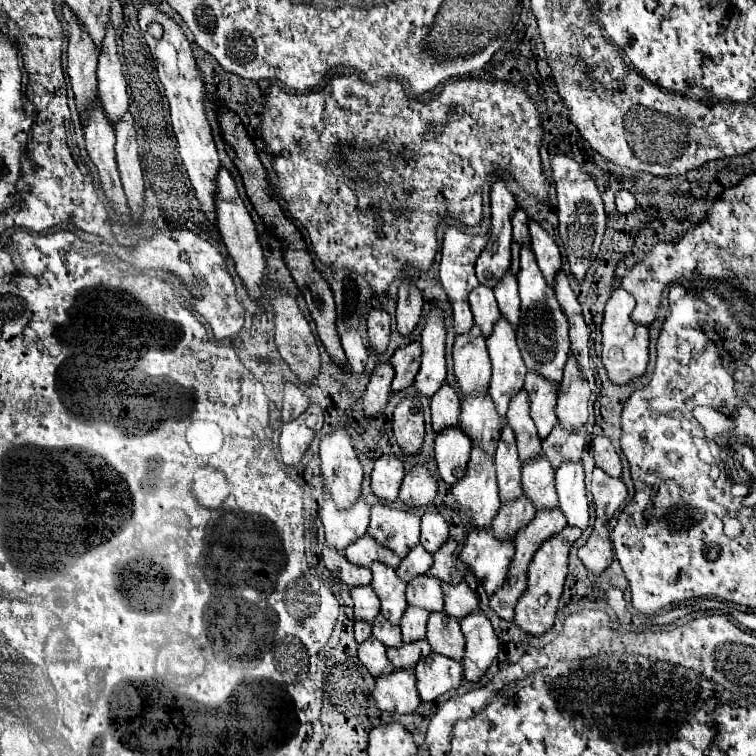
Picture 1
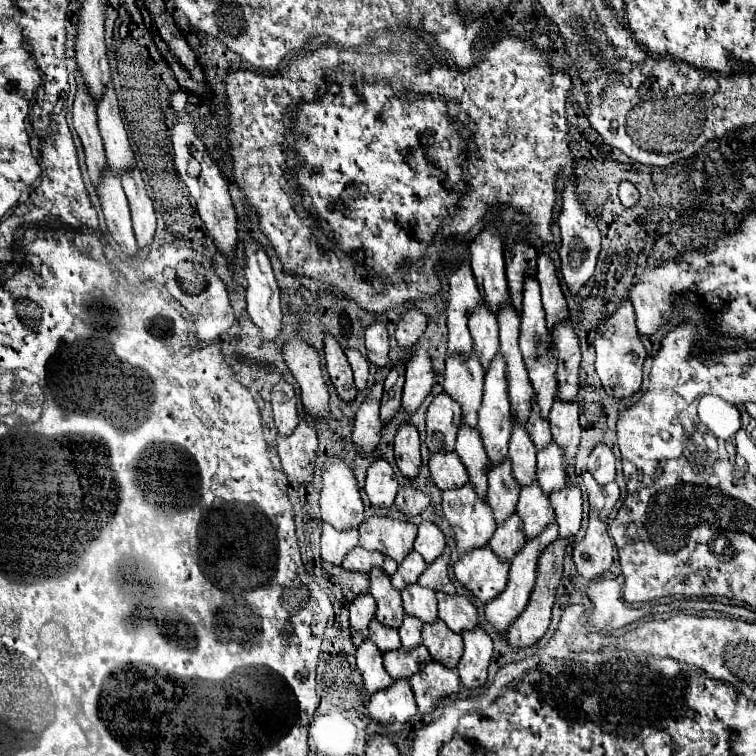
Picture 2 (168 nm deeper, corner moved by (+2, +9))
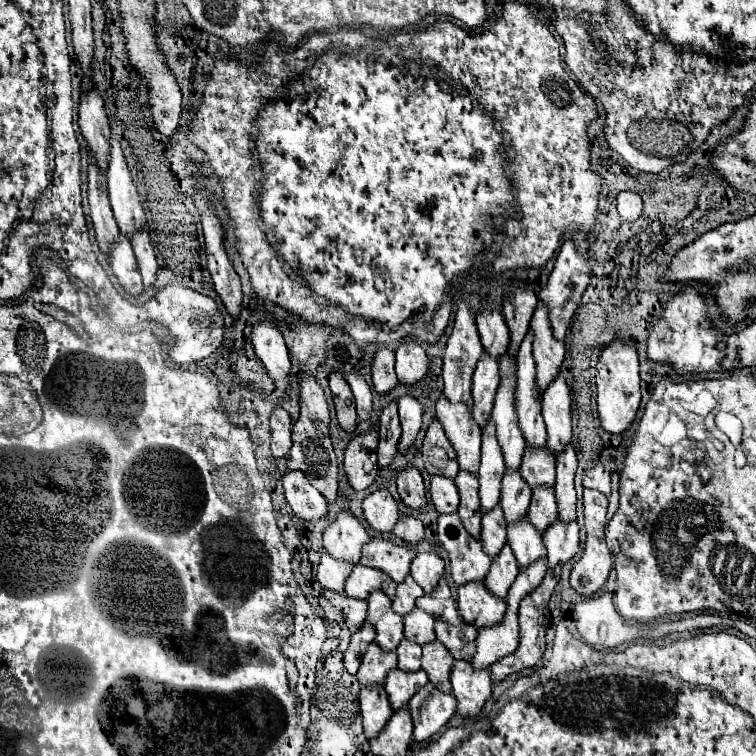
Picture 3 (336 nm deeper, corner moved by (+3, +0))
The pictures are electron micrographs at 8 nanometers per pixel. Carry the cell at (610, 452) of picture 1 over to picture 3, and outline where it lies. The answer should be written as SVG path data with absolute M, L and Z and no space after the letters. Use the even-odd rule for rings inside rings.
M596 464L592 470L586 472L584 488L594 488L604 496L610 496L610 470L604 464Z

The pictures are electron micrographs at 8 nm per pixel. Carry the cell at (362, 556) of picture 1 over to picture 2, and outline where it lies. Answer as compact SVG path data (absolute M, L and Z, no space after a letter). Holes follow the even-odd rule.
M355 547L343 561L343 565L347 571L359 571L359 573L369 573L373 567L383 569L389 577L397 571L397 563L393 563L389 557L381 555L381 553L371 553L371 551L363 551L363 547Z

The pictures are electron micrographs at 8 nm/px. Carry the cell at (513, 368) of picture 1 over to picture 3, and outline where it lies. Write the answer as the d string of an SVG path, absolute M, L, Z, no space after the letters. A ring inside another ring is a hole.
M492 418L482 428L482 460L478 470L480 482L480 510L486 512L494 508L500 500L500 482L506 470L504 456L500 452L500 444L496 440L496 426Z

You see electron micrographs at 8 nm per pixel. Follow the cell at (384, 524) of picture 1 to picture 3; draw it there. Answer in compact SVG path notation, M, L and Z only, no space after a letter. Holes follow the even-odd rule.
M374 536L368 540L368 544L364 544L360 564L378 568L386 572L394 582L402 582L410 572L410 564L414 556L416 556L416 550L408 546L398 546L390 540Z

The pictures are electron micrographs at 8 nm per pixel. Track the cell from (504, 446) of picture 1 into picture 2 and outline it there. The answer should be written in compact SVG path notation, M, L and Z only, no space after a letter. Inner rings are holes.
M505 459L499 467L489 471L487 503L493 511L493 519L497 525L505 523L505 519L515 513L519 491L521 491L521 487L517 487L517 483L513 483L509 459Z

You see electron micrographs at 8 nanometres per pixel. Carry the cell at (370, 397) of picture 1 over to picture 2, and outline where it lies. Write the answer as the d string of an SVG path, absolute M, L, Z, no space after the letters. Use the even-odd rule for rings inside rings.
M377 383L371 387L367 399L357 411L351 439L357 447L359 455L369 455L381 441L381 419L379 419L379 403L383 395L383 385Z

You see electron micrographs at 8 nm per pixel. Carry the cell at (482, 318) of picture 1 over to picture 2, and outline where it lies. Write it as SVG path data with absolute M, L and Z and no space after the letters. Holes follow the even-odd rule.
M485 303L479 305L479 309L469 319L469 331L473 337L473 349L477 351L477 357L483 365L483 371L489 369L491 361L499 353L499 327L497 327L497 315L489 311Z

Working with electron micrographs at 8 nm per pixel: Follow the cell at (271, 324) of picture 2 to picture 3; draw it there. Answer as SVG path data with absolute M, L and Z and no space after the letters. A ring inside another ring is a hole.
M264 318L256 326L252 326L252 346L256 350L256 356L264 362L276 388L284 390L288 386L290 356L282 332L272 318Z

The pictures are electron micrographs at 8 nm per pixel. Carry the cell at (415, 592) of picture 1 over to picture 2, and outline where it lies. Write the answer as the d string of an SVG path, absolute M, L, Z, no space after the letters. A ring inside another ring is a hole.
M415 583L413 587L407 587L401 595L403 595L403 607L407 615L417 617L423 623L437 621L437 599L433 591Z

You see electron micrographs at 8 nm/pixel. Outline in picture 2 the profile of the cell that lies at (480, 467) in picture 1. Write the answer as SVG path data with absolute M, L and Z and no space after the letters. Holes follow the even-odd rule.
M471 485L457 491L443 491L443 515L453 527L457 553L463 555L471 549L485 547L497 529L487 501L481 501Z

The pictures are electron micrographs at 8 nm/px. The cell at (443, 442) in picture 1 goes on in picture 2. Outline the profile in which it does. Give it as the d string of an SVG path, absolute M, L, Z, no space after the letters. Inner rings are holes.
M433 453L429 459L429 471L431 471L433 483L441 491L459 489L469 481L465 467L455 453L439 453L439 455Z

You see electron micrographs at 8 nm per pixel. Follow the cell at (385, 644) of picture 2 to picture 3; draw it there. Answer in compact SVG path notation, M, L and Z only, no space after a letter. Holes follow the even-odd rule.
M372 642L362 658L360 670L358 670L358 680L364 686L374 686L374 684L384 684L384 678L388 670L396 668L396 652L384 652L376 642Z

